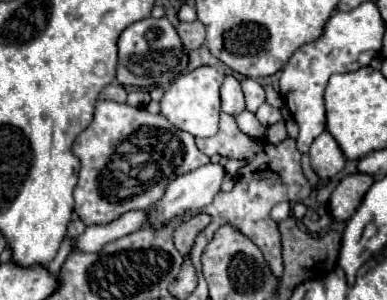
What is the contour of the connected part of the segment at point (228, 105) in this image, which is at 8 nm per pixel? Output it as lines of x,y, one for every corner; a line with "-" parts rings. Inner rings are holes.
227,75
221,85
221,109
233,117
237,117
245,109
243,89
235,75

